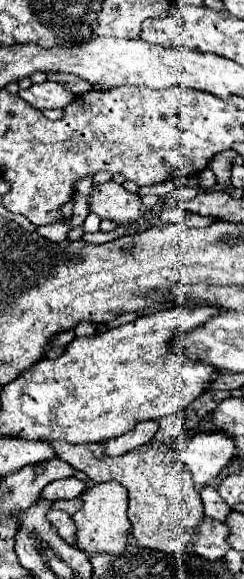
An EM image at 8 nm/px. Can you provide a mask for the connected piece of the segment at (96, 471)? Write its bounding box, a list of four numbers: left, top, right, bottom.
[48,442,204,554]

